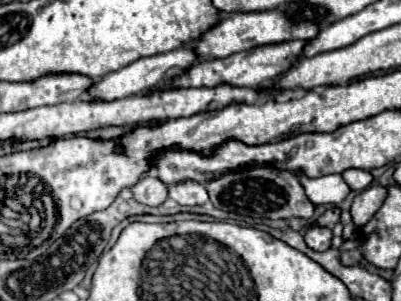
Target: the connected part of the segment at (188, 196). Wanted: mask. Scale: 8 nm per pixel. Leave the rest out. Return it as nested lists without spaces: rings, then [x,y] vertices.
[[[186,179],[182,183],[170,183],[168,195],[180,205],[202,205],[208,201],[206,187],[202,183],[194,183],[192,179]]]

